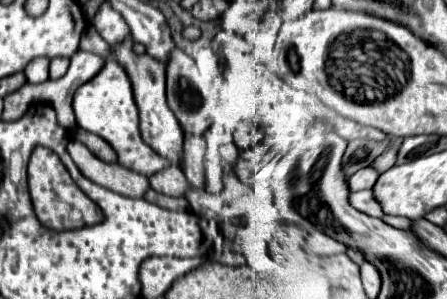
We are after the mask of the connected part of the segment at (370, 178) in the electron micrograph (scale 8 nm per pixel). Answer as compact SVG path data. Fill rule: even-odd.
M365 167L357 173L353 173L349 179L347 179L347 185L349 185L349 191L361 191L361 189L371 189L377 181L379 173L373 169L373 167Z

